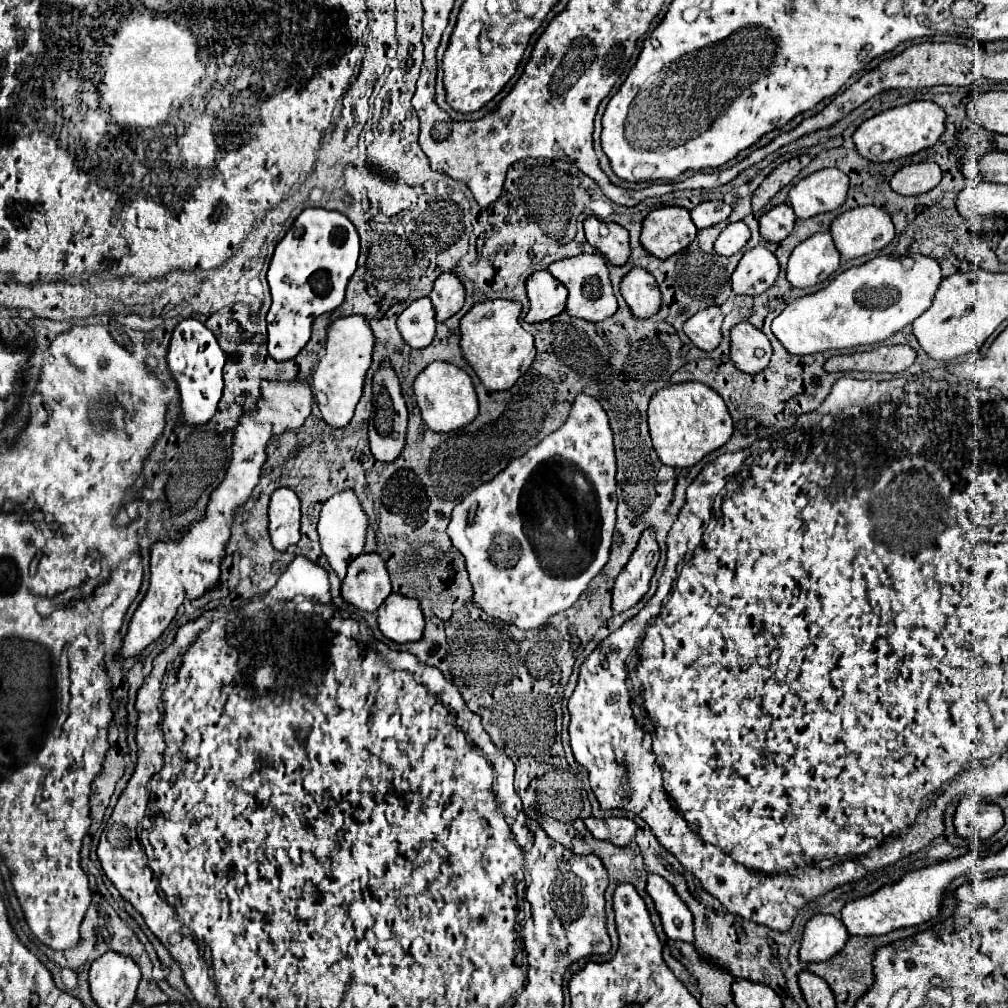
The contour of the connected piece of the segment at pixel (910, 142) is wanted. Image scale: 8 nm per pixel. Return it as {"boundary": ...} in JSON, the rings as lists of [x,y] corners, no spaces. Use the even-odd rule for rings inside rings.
{"boundary":[[[912,101],[906,105],[898,105],[886,109],[872,119],[864,121],[856,133],[852,135],[856,149],[862,157],[870,161],[894,161],[902,157],[910,157],[918,151],[934,147],[946,129],[946,113],[940,105],[932,101]]]}

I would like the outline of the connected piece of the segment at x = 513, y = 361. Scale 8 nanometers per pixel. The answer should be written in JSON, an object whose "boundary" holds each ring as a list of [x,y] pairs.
{"boundary":[[[488,299],[476,303],[460,321],[462,341],[460,349],[468,365],[476,371],[478,379],[488,391],[504,391],[510,389],[516,379],[532,365],[534,361],[534,339],[520,325],[522,305],[518,301],[506,299]]]}

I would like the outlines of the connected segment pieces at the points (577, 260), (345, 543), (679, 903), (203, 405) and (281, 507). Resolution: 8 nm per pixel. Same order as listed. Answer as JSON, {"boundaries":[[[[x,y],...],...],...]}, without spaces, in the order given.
{"boundaries":[[[[580,253],[576,257],[566,257],[560,261],[554,261],[548,267],[550,275],[558,279],[566,289],[568,289],[568,299],[566,299],[566,311],[572,317],[580,317],[586,321],[604,321],[610,315],[616,313],[618,303],[612,293],[612,285],[608,279],[608,269],[604,263],[604,257],[598,253]]],[[[340,491],[322,505],[320,519],[318,519],[320,547],[338,579],[344,579],[348,563],[362,553],[362,547],[366,541],[366,525],[368,525],[368,517],[362,511],[362,507],[352,491]]],[[[650,873],[646,891],[654,899],[656,911],[660,913],[660,919],[662,919],[664,933],[676,941],[694,943],[692,913],[684,905],[682,897],[672,889],[672,885],[668,881],[664,881],[664,877]]],[[[192,317],[180,321],[172,331],[172,339],[166,351],[166,367],[172,379],[176,381],[182,403],[178,423],[204,425],[208,419],[212,419],[212,415],[216,413],[218,399],[222,397],[222,367],[224,367],[224,351],[220,349],[212,331]]],[[[280,487],[272,493],[268,517],[268,531],[274,549],[286,551],[300,541],[300,501],[292,489]]]]}

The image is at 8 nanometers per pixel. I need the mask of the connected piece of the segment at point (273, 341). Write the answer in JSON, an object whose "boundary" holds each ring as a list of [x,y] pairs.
{"boundary":[[[304,209],[284,239],[276,245],[268,269],[272,307],[268,311],[268,355],[274,361],[294,359],[310,339],[314,317],[334,311],[356,271],[360,237],[354,225],[338,211]]]}

